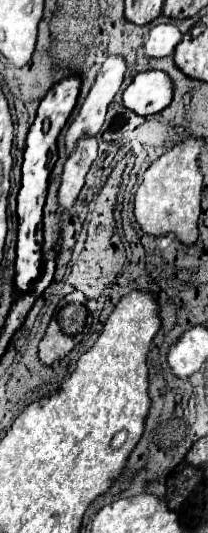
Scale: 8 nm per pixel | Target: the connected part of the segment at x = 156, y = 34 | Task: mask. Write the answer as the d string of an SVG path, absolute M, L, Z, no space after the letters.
M159 23L151 29L149 39L145 41L145 55L149 57L167 57L175 53L177 43L181 41L181 31L173 23Z

